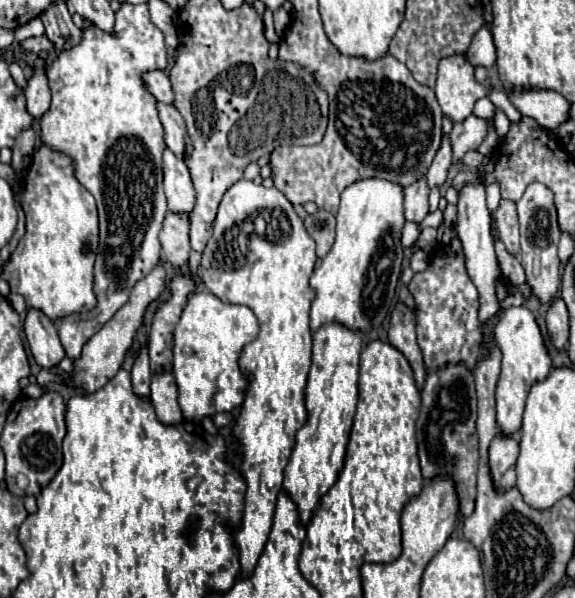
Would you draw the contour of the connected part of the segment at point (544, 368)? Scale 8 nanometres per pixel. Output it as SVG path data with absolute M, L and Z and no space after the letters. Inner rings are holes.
M509 307L503 309L499 321L495 325L495 339L503 353L501 377L496 386L496 421L501 435L513 437L521 429L521 415L525 409L525 399L529 395L529 387L537 383L537 379L545 379L551 371L551 357L543 345L541 331L535 323L535 315L525 307Z

